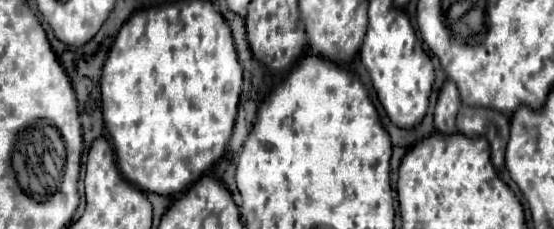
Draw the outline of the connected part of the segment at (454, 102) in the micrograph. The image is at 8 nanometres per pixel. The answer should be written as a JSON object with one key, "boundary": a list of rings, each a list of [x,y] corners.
{"boundary":[[[445,81],[437,99],[437,107],[435,107],[435,131],[439,131],[441,135],[457,133],[455,117],[457,117],[459,105],[461,101],[459,101],[459,91],[455,83]]]}

